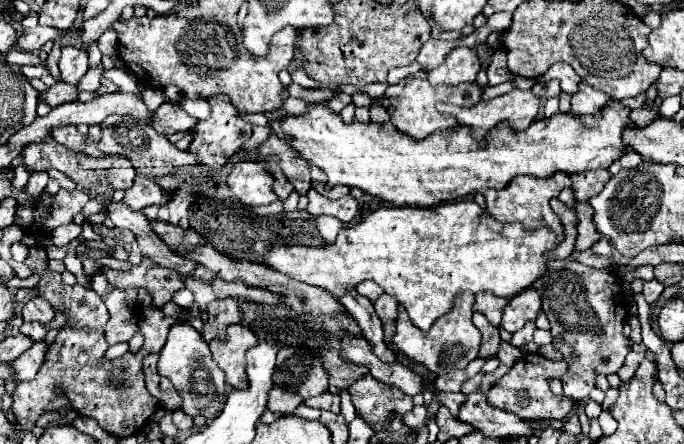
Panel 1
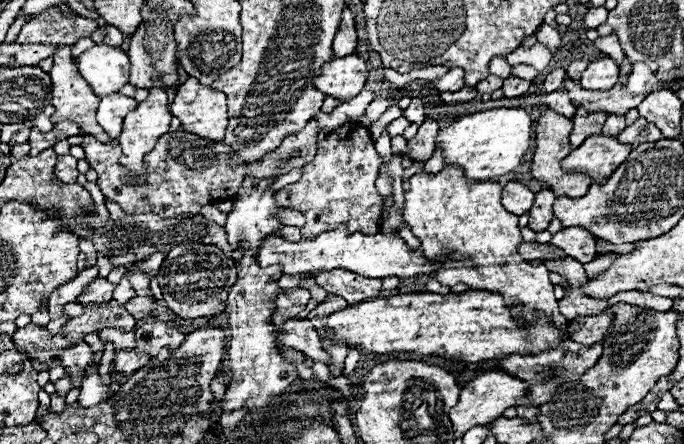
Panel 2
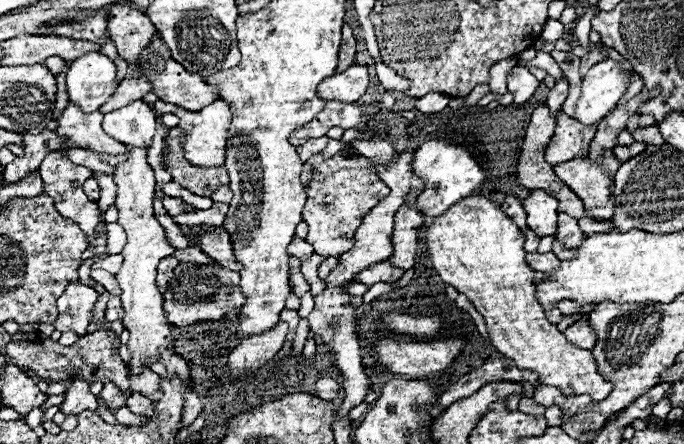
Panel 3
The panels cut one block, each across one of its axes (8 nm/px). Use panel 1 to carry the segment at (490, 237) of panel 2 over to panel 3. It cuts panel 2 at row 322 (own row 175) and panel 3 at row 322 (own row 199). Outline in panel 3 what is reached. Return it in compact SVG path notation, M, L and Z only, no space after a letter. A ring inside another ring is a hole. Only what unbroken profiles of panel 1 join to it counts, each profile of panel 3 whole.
M472 194L430 220L424 236L434 270L442 282L466 294L484 316L488 336L504 358L510 358L520 370L536 372L540 384L556 386L566 396L590 394L598 402L612 392L614 386L600 376L592 352L568 342L564 332L544 316L534 296L534 270L524 260L526 236L498 204L482 194Z

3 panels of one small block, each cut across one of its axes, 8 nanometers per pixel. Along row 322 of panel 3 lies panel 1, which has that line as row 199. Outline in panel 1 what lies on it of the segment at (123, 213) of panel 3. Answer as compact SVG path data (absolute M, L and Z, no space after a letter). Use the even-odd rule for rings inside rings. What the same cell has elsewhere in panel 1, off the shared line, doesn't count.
M136 176L134 186L130 190L126 190L126 196L124 196L124 202L132 210L142 210L152 204L162 206L162 204L166 204L166 200L170 200L170 196L164 194L154 180L144 178L144 176Z

